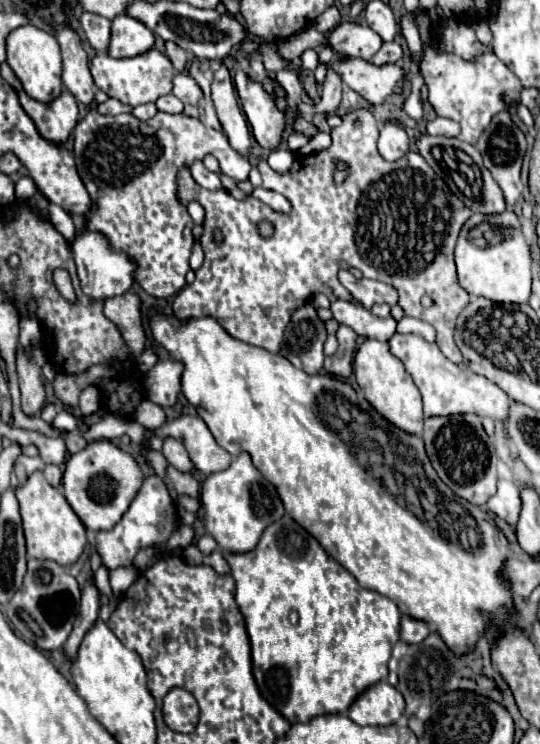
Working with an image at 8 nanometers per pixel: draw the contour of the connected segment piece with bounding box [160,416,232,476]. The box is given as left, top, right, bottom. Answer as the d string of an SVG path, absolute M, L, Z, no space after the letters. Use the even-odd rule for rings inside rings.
M180 416L174 422L166 422L160 430L164 432L164 438L170 436L180 440L186 446L196 470L206 476L226 470L232 462L232 456L216 444L200 416Z

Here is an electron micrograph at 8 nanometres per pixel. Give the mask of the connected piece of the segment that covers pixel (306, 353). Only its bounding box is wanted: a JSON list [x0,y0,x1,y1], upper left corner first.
[280,304,326,374]

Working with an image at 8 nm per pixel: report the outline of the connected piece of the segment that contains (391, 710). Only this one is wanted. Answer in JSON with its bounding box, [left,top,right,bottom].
[348,680,404,726]

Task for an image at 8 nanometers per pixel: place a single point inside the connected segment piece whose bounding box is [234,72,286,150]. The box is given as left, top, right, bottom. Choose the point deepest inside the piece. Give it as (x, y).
(268, 123)

